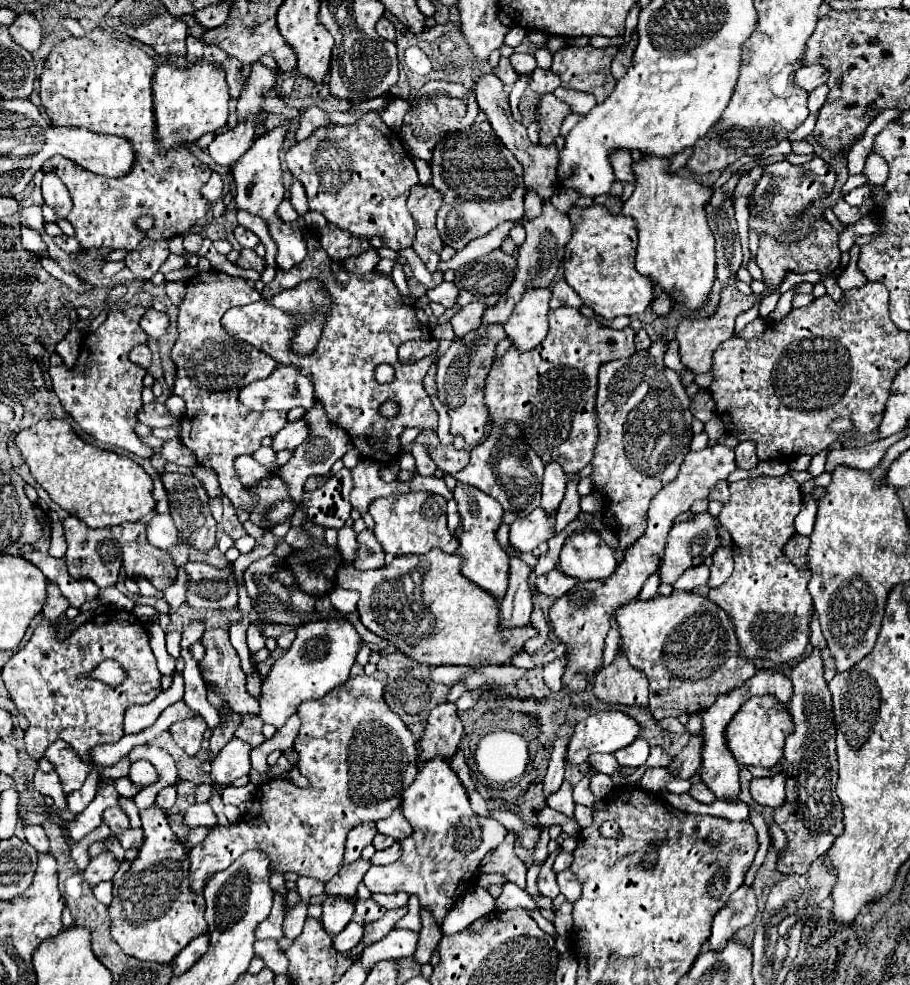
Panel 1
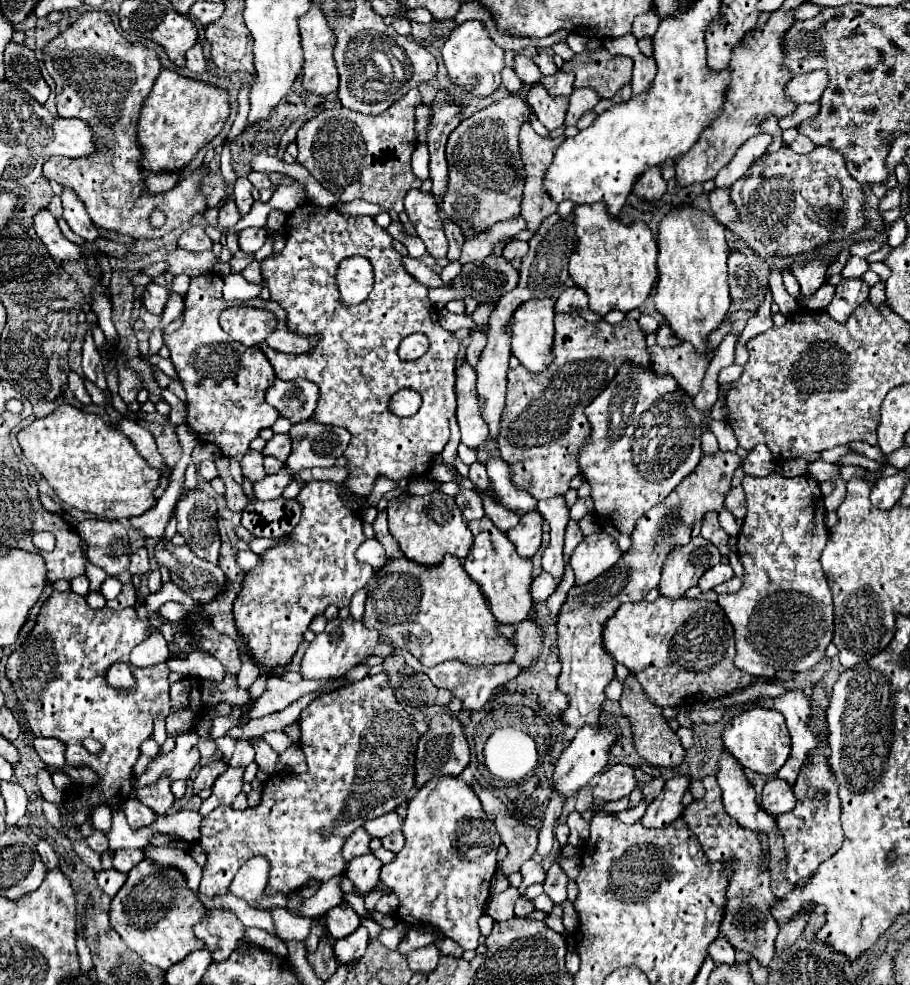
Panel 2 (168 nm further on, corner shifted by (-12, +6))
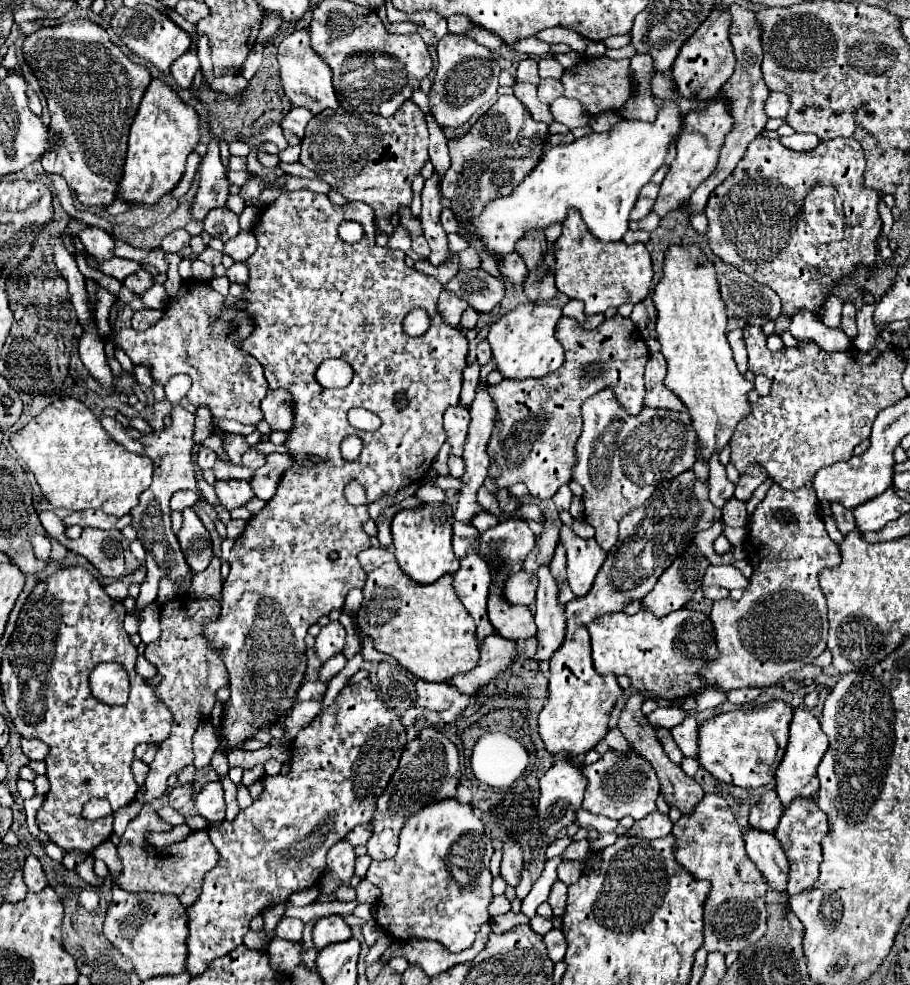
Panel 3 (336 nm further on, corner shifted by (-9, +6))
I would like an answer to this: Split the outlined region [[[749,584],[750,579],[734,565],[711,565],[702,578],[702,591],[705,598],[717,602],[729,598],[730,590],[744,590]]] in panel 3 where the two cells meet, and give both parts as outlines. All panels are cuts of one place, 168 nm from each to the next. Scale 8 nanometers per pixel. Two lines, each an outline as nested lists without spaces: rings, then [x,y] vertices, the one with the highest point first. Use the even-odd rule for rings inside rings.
[[[711,565],[702,578],[702,585],[722,587],[727,590],[744,590],[749,587],[750,579],[734,565]]]
[[[702,585],[702,591],[705,598],[710,599],[712,602],[717,602],[721,599],[729,598],[729,591],[722,587]]]

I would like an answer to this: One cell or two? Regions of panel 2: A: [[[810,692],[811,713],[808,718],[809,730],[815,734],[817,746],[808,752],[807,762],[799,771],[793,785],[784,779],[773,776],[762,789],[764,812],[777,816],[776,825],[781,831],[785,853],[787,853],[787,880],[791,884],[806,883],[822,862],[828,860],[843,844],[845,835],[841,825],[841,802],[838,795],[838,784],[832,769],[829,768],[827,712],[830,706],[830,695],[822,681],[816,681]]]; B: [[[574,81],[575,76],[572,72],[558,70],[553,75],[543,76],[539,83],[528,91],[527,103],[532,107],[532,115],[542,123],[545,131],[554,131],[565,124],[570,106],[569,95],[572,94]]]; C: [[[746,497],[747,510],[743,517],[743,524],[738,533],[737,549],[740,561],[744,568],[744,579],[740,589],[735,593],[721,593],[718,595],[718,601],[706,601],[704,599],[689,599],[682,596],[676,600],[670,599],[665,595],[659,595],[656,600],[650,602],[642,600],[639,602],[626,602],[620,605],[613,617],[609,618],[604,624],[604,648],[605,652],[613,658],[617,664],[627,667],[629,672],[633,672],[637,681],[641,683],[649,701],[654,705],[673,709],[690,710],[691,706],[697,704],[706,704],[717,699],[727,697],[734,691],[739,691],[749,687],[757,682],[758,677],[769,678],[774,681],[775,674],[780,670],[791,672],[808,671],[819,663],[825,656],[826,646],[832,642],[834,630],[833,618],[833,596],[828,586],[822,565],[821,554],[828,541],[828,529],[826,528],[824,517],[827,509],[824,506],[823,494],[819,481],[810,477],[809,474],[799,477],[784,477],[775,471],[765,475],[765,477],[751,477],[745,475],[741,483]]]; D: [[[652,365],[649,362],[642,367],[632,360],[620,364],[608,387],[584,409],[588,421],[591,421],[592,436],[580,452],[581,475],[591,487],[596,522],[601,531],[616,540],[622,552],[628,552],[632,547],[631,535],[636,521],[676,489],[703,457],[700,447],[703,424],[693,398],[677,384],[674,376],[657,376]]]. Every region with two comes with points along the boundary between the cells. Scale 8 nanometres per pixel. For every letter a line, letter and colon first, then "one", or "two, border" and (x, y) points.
A: two, border (793, 786), (792, 791), (796, 799), (795, 804), (790, 810), (782, 812), (777, 816)
B: two, border (538, 83), (552, 96), (568, 96)
C: two, border (717, 601), (733, 629), (736, 652), (733, 663), (737, 668), (749, 672), (756, 678)
D: one

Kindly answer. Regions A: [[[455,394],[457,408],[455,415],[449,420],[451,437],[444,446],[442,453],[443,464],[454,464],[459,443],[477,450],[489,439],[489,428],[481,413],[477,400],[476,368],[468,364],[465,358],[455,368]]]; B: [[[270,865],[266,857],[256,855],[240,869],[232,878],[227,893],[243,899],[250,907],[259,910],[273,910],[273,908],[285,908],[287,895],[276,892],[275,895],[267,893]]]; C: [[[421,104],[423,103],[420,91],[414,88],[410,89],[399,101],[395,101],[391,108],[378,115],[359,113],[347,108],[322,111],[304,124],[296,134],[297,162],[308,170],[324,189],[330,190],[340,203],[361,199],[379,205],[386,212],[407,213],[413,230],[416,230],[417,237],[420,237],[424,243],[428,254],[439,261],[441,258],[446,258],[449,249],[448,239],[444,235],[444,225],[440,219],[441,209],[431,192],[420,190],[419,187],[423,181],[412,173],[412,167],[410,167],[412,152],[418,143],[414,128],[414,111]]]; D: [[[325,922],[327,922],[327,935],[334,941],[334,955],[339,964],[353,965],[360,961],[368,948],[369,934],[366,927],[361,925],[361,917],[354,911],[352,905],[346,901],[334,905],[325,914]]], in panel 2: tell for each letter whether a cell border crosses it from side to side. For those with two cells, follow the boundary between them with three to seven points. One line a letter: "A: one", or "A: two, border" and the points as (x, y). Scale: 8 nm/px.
A: two, border (455, 413), (458, 427), (461, 441)
B: one
C: two, border (418, 188), (412, 188), (405, 195), (402, 201), (405, 211)
D: two, border (360, 925), (351, 933), (334, 941)

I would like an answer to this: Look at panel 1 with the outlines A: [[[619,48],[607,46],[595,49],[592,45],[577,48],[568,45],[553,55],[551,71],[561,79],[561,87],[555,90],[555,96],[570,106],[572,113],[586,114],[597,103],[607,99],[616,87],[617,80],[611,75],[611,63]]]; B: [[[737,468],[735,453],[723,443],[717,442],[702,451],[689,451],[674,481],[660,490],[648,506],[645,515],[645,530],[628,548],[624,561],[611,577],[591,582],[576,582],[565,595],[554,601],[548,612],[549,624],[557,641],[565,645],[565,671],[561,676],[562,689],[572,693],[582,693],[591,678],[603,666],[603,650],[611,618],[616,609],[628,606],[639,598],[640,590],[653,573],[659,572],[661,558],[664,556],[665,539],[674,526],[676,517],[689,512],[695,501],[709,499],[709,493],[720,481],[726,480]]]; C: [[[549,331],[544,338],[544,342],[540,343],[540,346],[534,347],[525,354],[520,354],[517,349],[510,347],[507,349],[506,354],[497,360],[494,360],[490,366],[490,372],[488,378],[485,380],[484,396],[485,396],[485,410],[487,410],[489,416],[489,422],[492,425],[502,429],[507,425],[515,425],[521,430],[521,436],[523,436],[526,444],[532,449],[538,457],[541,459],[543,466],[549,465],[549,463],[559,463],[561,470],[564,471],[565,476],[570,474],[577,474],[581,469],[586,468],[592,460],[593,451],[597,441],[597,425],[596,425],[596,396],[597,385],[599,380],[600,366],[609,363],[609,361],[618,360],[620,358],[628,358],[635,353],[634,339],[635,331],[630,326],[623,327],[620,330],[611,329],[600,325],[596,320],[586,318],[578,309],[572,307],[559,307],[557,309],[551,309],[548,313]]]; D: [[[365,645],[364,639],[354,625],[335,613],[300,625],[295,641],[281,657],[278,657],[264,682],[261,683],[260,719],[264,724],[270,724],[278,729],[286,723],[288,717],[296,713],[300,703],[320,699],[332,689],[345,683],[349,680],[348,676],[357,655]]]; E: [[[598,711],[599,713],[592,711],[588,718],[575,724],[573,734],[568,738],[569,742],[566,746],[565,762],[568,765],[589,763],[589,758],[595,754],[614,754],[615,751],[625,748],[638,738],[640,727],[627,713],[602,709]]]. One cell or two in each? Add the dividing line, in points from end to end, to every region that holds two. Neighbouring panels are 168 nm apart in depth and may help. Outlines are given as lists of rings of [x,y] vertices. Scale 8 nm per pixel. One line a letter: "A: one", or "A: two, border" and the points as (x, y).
A: two, border (561, 87), (564, 86), (589, 92), (598, 102)
B: one
C: one
D: one
E: one

